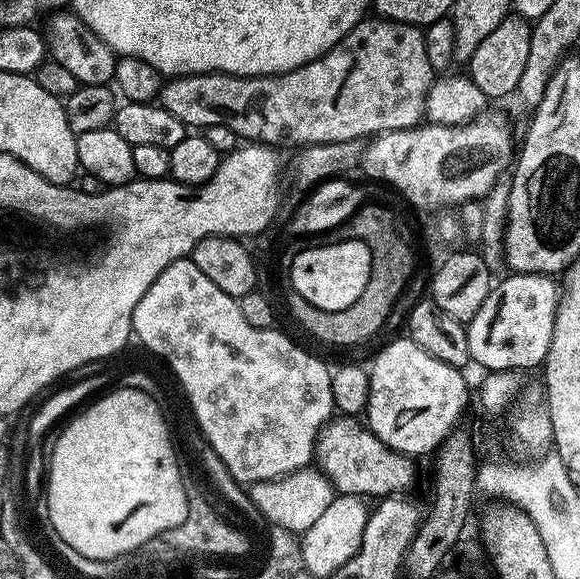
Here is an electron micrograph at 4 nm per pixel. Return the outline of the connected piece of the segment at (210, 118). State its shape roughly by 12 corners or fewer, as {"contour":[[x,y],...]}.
{"contour":[[365,18],[283,76],[180,76],[162,107],[244,142],[415,128],[419,27]]}

